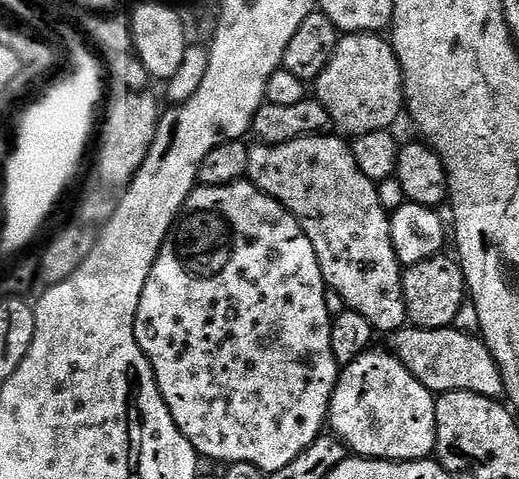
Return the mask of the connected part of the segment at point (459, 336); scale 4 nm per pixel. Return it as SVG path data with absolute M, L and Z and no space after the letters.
M451 326L437 330L407 331L402 334L407 336L397 337L399 340L395 342L393 351L426 388L442 392L479 392L481 396L496 397L496 389L486 386L494 384L494 374L498 371L486 341L477 335L469 336L466 332L457 332L458 330Z

